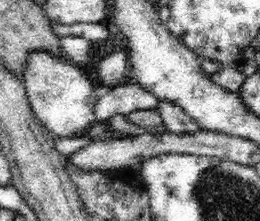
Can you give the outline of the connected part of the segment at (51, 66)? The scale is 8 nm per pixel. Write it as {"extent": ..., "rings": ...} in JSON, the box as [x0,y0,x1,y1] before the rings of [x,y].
{"extent":[21,50,98,137],"rings":[[[39,50],[27,60],[27,69],[21,75],[33,113],[43,122],[52,137],[78,137],[89,130],[95,121],[94,107],[98,94],[87,72],[73,67],[66,59]]]}

